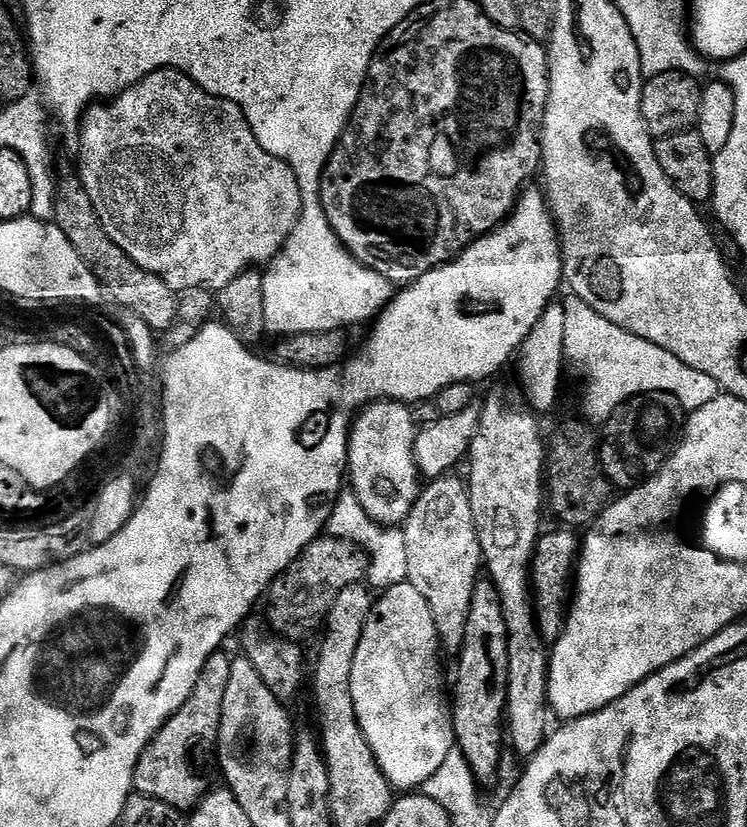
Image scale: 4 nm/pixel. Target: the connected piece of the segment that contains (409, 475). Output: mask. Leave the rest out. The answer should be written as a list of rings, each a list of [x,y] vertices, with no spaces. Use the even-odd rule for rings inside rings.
[[[389,403],[385,416],[380,408],[383,407],[365,407],[351,421],[346,472],[350,477],[350,484],[352,480],[352,488],[358,502],[373,523],[400,526],[422,491],[421,477],[415,462],[418,423],[416,424],[415,418],[412,417],[412,412],[408,409],[411,407],[407,403]],[[371,451],[376,453],[372,456]]]

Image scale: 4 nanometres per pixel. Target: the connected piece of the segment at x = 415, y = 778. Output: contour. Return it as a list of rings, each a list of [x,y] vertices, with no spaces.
[[[403,583],[394,585],[392,588],[385,588],[383,589],[382,595],[384,596],[375,601],[372,606],[372,613],[369,614],[367,622],[364,623],[364,629],[362,630],[361,640],[358,642],[357,652],[354,654],[352,669],[350,670],[350,678],[349,678],[349,692],[353,696],[353,704],[354,704],[354,714],[357,715],[357,722],[360,724],[360,732],[362,736],[364,736],[366,742],[369,744],[370,750],[373,752],[373,756],[376,759],[377,766],[381,770],[381,774],[385,776],[388,780],[389,784],[392,786],[393,789],[399,790],[399,788],[404,788],[400,790],[416,790],[419,789],[423,784],[427,782],[428,779],[435,772],[438,770],[440,766],[444,762],[446,762],[446,758],[448,755],[451,754],[452,750],[454,749],[454,737],[452,735],[452,721],[450,719],[450,708],[449,705],[446,703],[446,696],[444,700],[444,692],[440,689],[440,660],[436,657],[436,644],[438,645],[438,637],[436,634],[436,627],[434,626],[434,618],[432,617],[432,607],[428,605],[426,602],[426,598],[422,595],[414,585],[410,583]]]

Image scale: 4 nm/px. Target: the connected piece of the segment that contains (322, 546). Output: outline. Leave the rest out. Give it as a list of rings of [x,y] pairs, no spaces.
[[[329,534],[322,536],[321,540],[319,537],[307,544],[304,553],[270,585],[272,601],[268,604],[268,620],[272,623],[272,632],[281,637],[298,638],[314,631],[319,624],[321,627],[341,588],[365,579],[366,556],[359,544]]]

